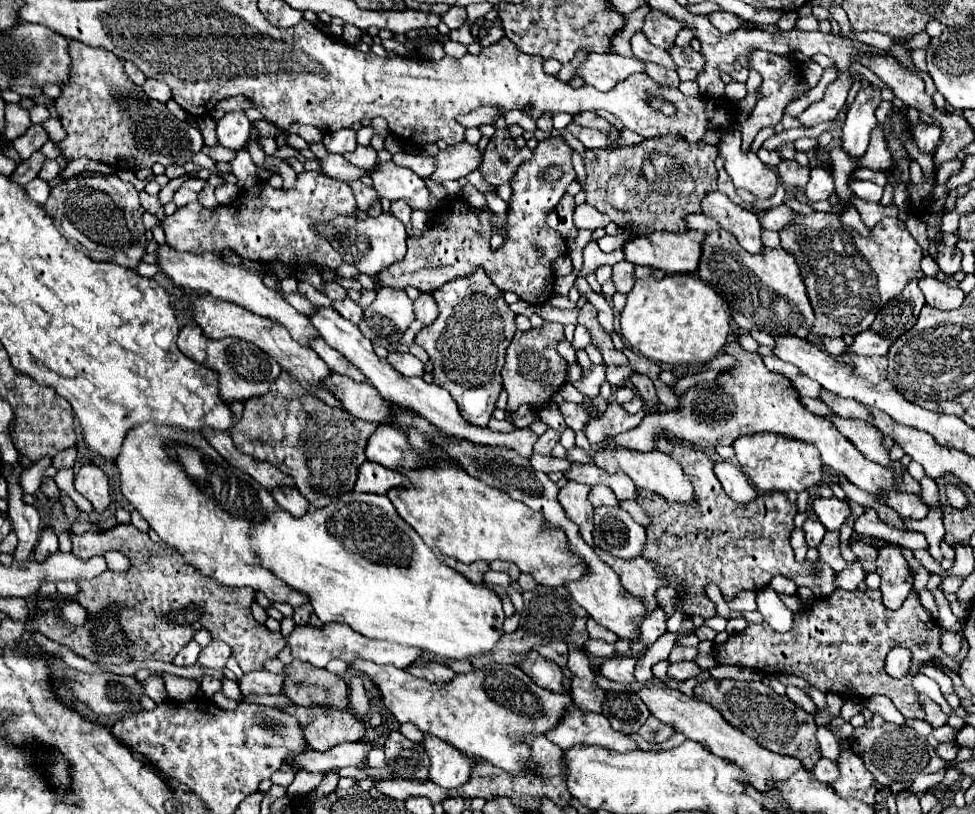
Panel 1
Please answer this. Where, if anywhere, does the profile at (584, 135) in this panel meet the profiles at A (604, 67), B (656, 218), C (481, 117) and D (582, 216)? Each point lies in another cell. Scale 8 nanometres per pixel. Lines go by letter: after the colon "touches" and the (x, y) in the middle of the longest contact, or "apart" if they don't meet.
A: apart
B: touches (601, 147)
C: apart
D: apart

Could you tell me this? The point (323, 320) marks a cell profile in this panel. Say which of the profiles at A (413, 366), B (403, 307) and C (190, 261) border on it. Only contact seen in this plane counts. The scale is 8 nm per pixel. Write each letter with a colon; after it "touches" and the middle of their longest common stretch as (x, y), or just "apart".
A: touches (401, 372)
B: touches (362, 332)
C: touches (314, 326)

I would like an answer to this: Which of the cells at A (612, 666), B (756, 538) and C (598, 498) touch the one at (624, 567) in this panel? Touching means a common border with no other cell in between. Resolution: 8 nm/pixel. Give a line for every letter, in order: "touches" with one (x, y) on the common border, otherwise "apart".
A: apart
B: touches (658, 574)
C: apart

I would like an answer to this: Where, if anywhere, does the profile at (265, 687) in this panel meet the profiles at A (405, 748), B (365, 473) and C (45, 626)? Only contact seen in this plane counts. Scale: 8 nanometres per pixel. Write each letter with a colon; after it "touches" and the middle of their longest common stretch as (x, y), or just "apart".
A: apart
B: apart
C: touches (253, 670)

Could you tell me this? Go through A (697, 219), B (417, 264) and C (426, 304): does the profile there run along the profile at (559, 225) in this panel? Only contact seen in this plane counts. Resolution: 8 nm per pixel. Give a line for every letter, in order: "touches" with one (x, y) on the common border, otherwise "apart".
A: apart
B: touches (553, 228)
C: apart

